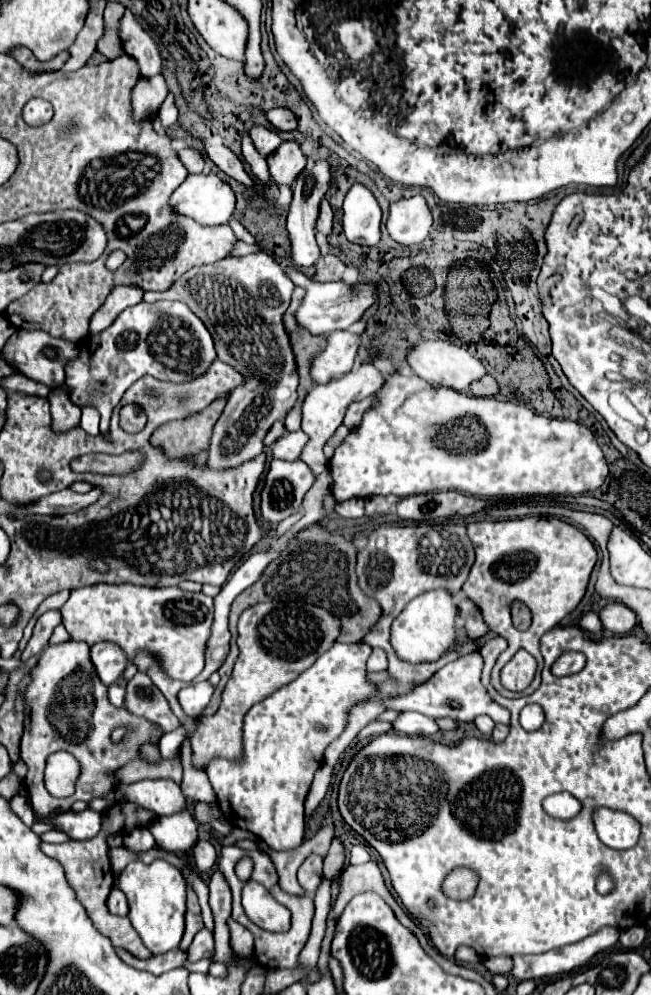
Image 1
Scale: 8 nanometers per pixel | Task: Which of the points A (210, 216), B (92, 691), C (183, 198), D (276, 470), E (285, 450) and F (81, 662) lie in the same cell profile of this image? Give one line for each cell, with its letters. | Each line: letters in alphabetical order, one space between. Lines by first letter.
A C
B F
D
E

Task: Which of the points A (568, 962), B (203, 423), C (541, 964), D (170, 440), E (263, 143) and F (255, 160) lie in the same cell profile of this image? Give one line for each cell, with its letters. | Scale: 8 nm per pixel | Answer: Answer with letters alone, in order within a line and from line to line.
A C
B D
E
F

